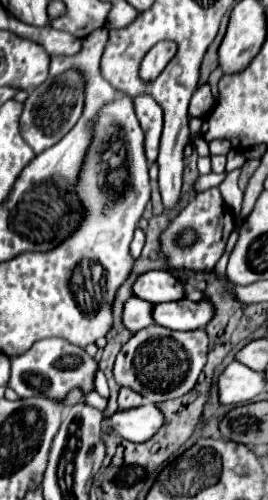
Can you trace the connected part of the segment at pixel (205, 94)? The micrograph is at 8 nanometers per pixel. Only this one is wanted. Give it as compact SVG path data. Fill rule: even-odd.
M202 84L190 102L190 116L206 116L214 108L214 96L210 92L210 84Z

